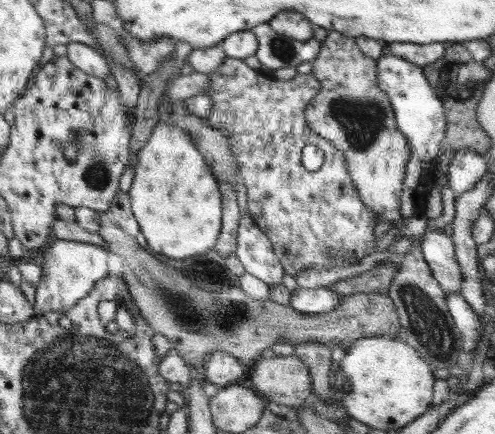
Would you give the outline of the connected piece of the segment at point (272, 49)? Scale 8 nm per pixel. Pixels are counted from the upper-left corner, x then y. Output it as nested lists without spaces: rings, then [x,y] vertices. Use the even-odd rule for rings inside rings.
[[[268,23],[260,24],[251,31],[258,42],[254,56],[264,68],[267,67],[272,71],[311,63],[320,52],[321,43],[318,40],[312,38],[304,42],[296,42],[291,37],[272,30]]]

